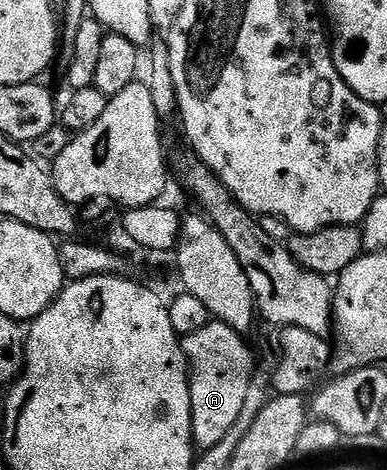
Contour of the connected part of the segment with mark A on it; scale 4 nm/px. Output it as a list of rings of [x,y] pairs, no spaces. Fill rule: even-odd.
[[[211,321],[195,333],[184,336],[185,362],[189,373],[193,441],[204,449],[219,445],[235,425],[239,413],[250,402],[249,386],[253,383],[253,351],[245,344],[246,336],[231,325]]]

